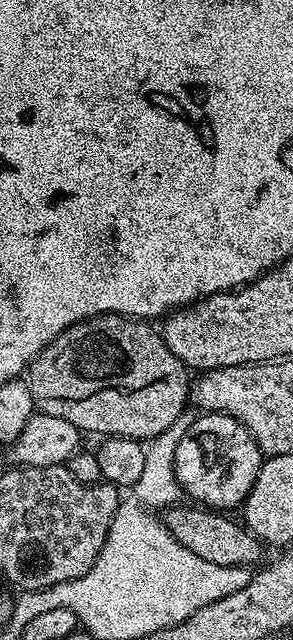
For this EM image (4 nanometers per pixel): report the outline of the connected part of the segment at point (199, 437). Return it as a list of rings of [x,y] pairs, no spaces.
[[[204,413],[200,415],[193,425],[185,428],[182,439],[178,443],[176,452],[171,454],[172,466],[176,469],[176,481],[180,484],[181,490],[188,493],[193,502],[207,507],[212,511],[232,511],[235,505],[243,506],[249,491],[254,487],[256,476],[260,474],[262,454],[258,443],[250,435],[250,431],[225,413]]]

